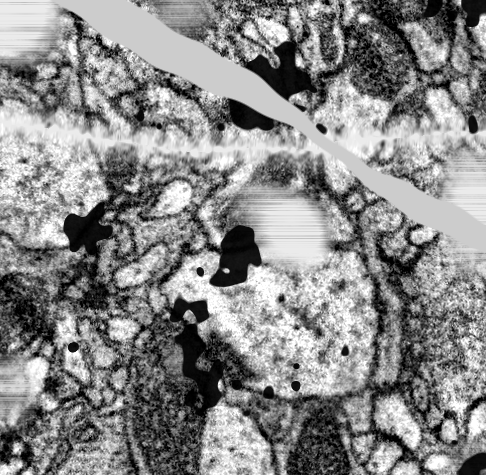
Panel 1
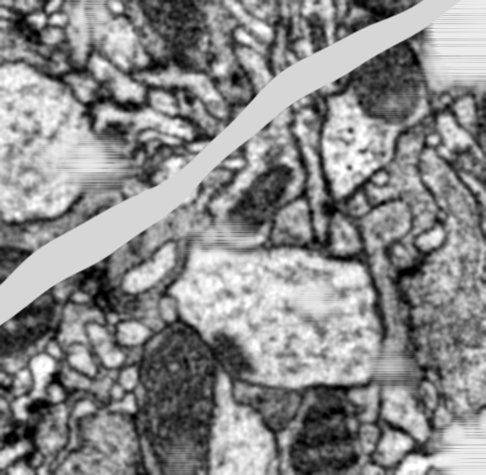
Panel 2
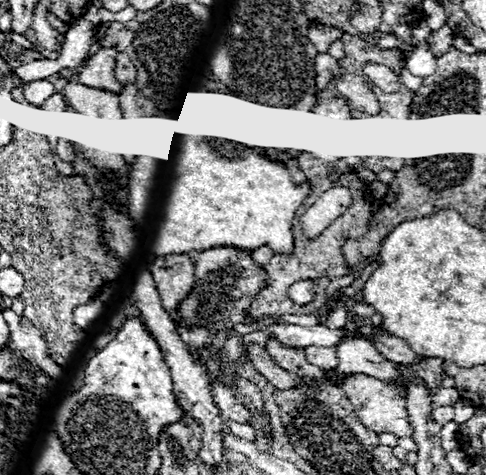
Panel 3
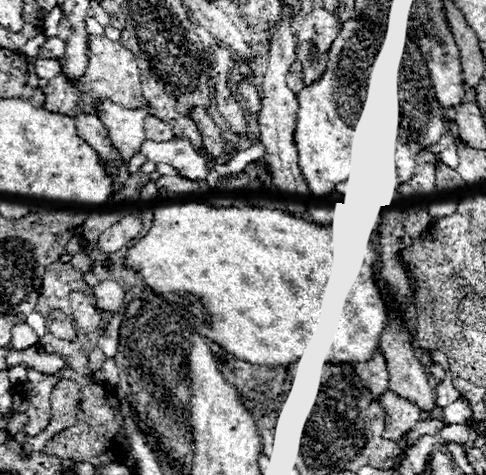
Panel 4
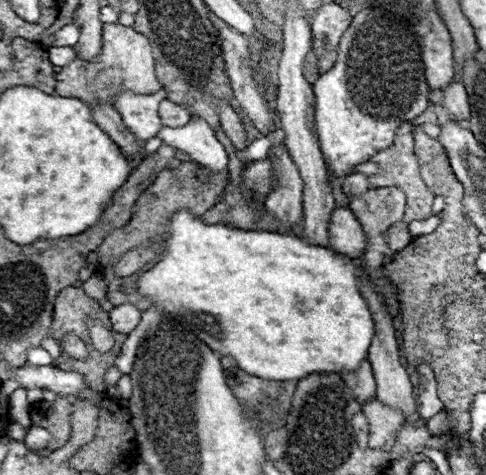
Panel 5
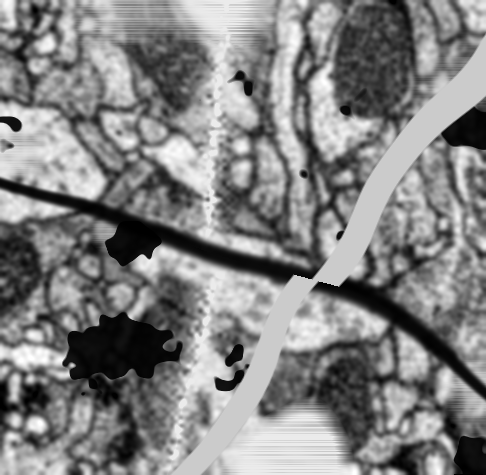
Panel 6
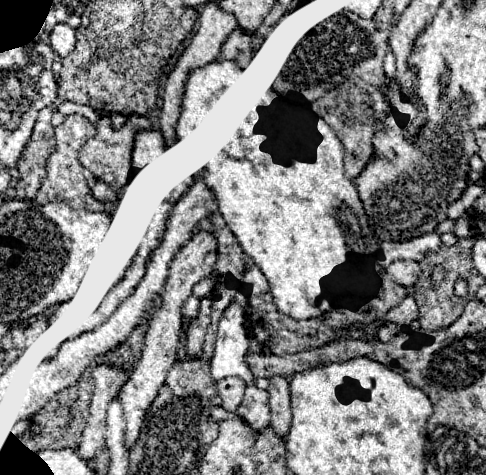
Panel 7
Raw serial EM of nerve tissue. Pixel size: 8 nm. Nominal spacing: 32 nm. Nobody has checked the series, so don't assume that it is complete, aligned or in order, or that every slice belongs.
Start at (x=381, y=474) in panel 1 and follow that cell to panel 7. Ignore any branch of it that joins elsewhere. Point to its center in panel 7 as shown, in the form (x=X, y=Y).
(x=249, y=8)

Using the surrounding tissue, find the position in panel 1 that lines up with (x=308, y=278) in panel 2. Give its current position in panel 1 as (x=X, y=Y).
(x=304, y=271)

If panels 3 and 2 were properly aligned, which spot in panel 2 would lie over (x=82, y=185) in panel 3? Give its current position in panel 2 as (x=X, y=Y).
(x=420, y=362)

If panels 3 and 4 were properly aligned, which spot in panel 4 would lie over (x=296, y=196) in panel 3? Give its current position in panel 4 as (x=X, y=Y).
(x=145, y=249)

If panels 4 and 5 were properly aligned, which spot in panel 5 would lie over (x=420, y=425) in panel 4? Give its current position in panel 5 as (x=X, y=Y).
(x=404, y=435)

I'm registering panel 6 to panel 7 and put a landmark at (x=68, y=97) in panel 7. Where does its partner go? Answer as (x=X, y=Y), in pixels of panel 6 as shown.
(x=454, y=247)

